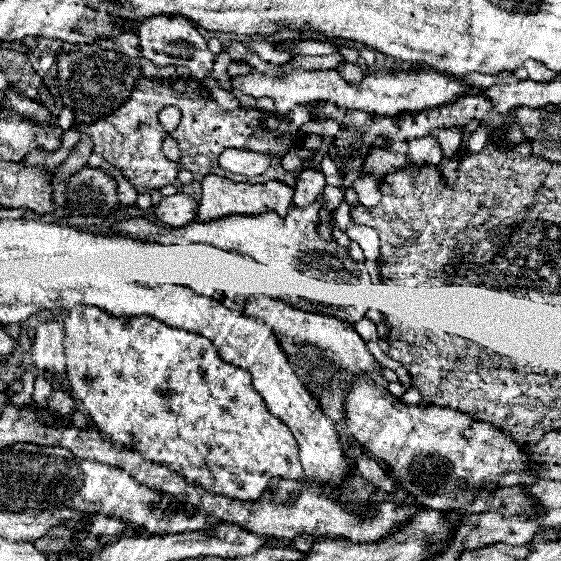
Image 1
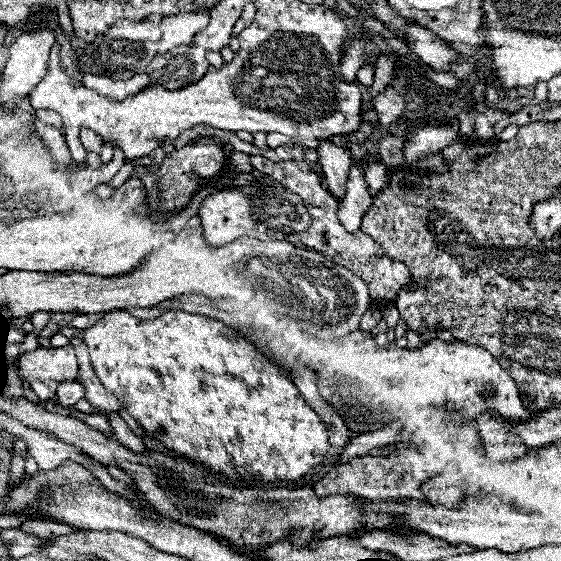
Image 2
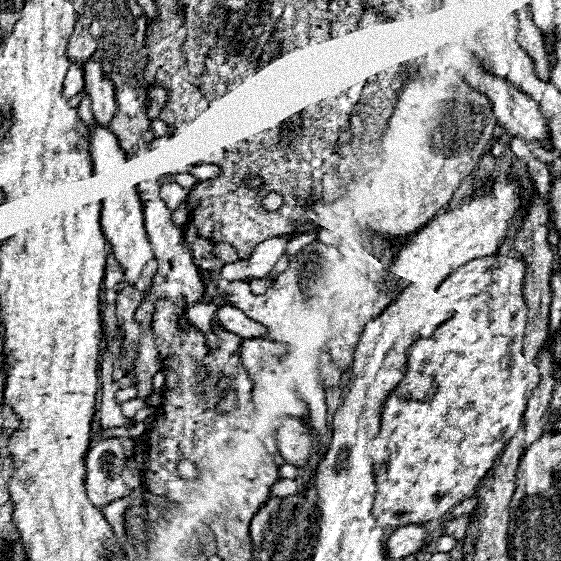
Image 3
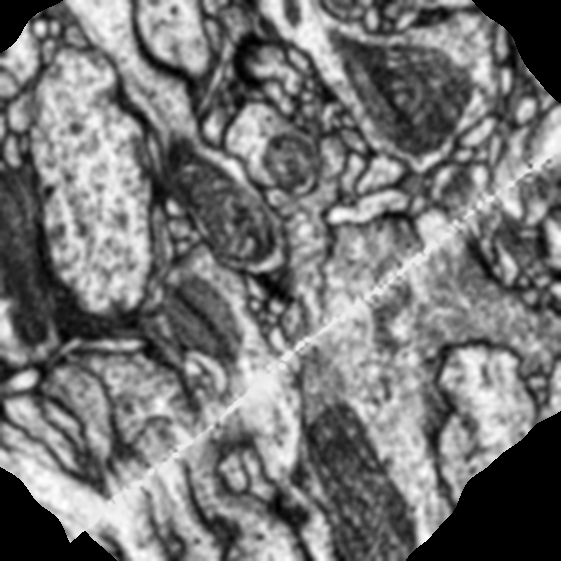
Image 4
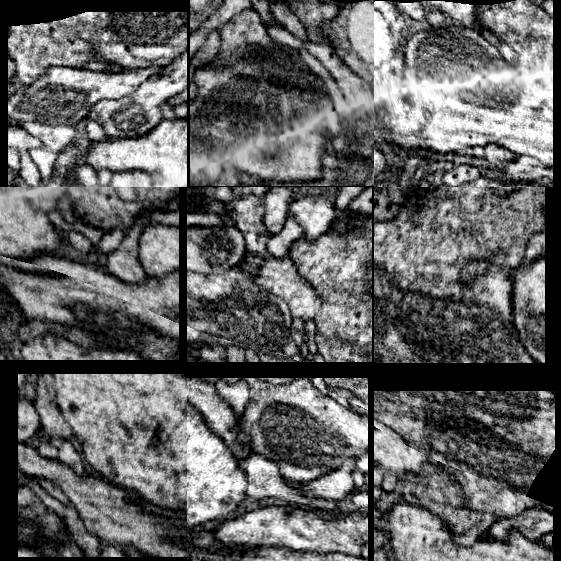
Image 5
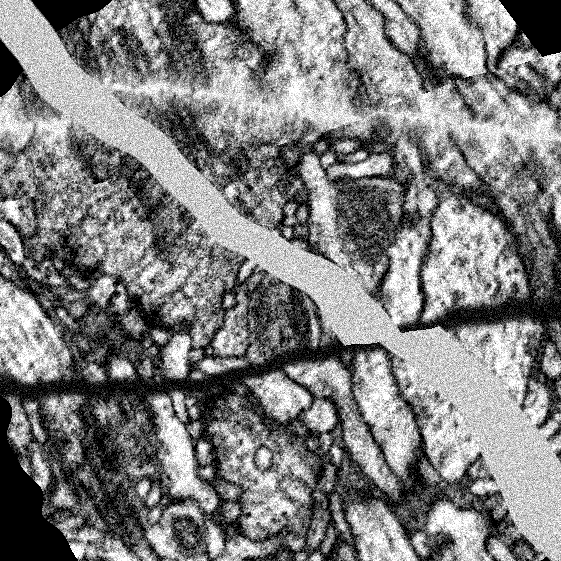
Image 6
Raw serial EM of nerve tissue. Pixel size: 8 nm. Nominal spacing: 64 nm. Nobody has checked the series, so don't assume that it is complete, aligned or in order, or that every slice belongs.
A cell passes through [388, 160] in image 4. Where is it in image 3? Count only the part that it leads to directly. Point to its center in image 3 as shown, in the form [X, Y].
[232, 318]

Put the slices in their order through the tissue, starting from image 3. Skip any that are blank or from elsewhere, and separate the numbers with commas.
3, 1, 6, 5, 2, 4

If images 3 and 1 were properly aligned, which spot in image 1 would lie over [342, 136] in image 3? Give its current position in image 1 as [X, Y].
[453, 373]

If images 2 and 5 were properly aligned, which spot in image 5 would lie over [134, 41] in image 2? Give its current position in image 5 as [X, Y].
[79, 88]

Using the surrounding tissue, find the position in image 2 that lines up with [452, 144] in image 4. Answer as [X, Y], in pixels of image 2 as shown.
[352, 73]

